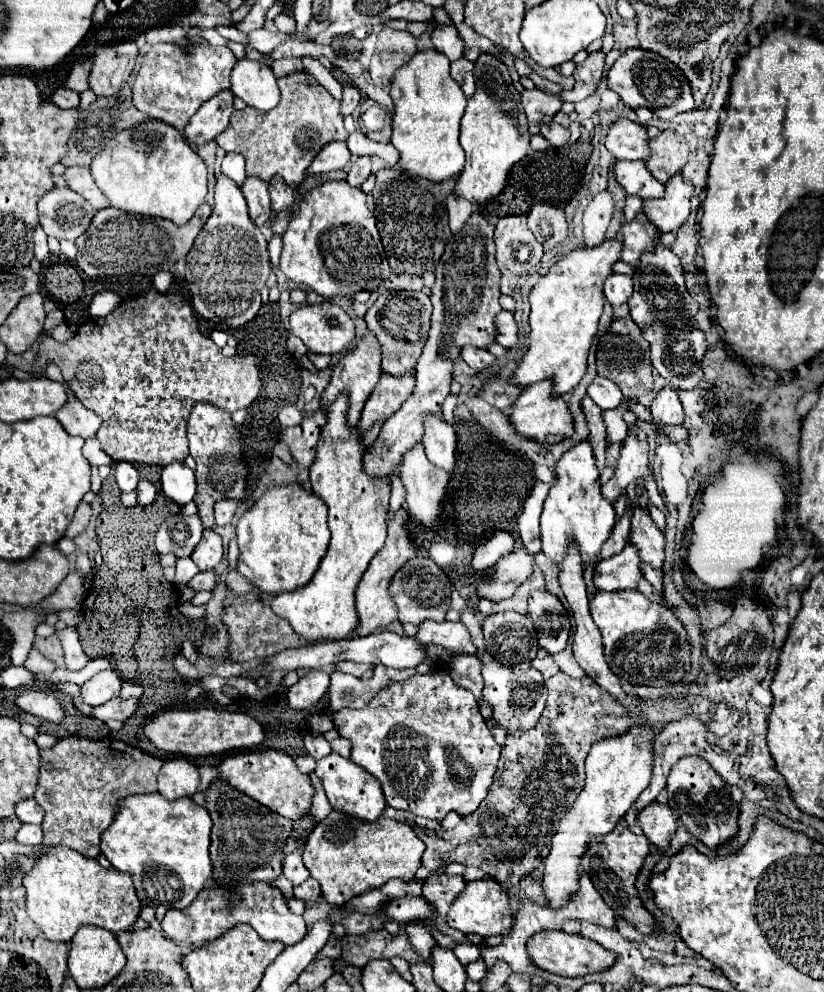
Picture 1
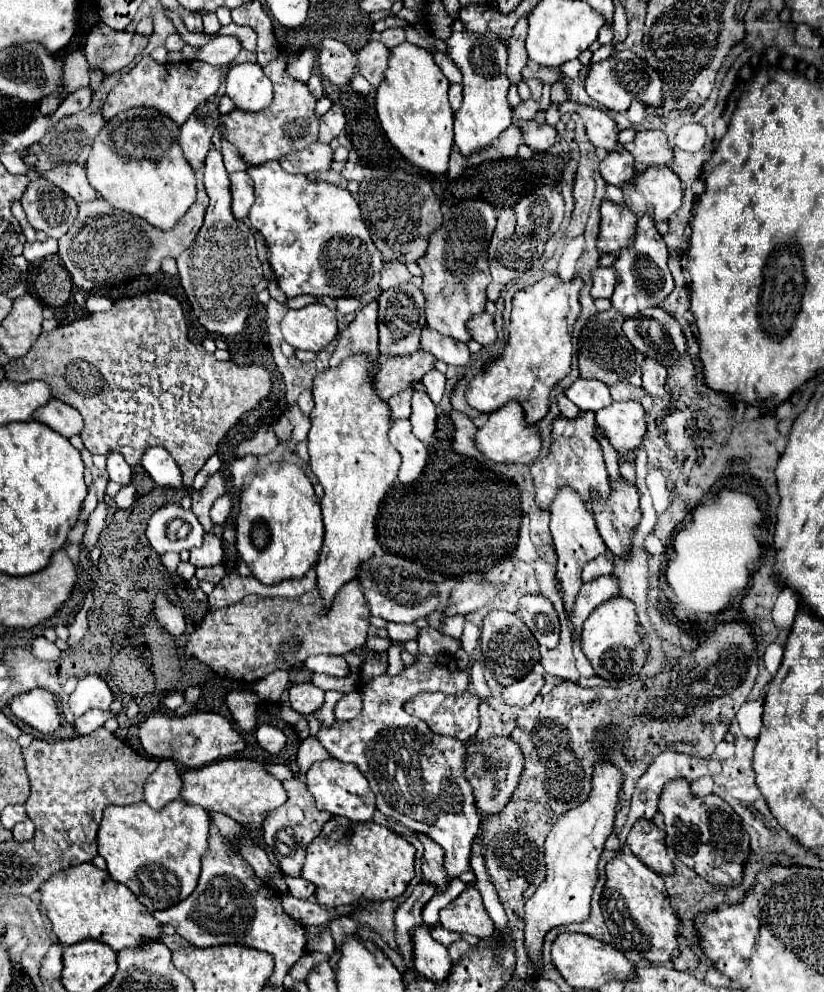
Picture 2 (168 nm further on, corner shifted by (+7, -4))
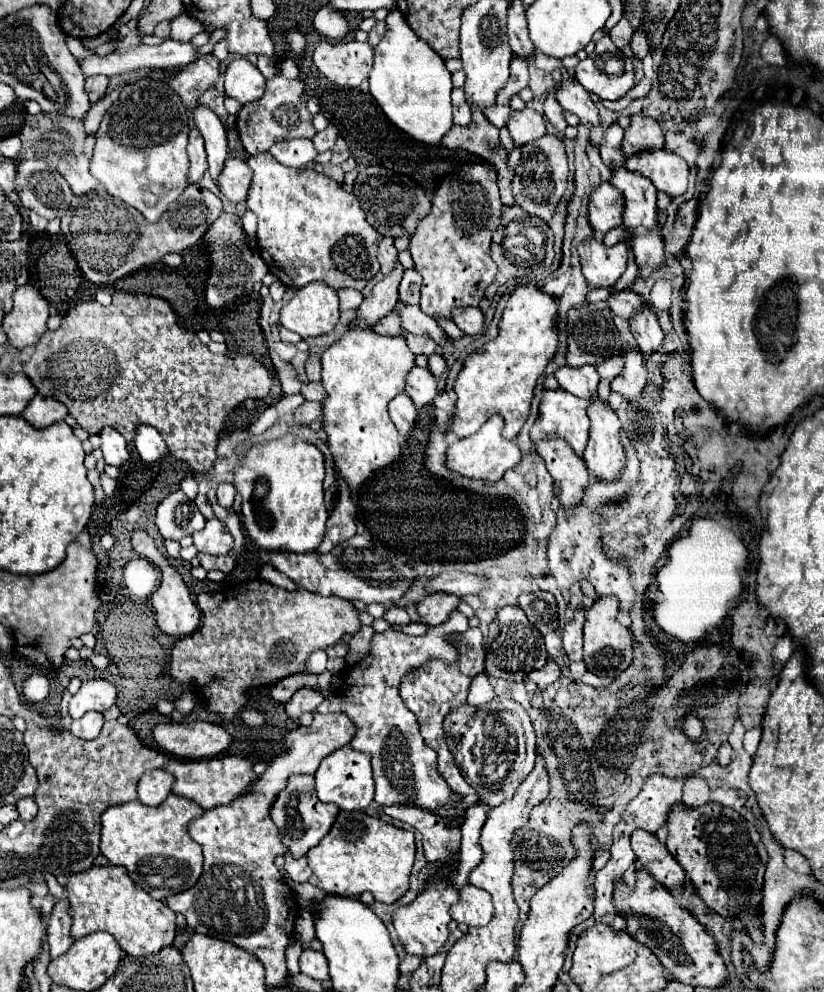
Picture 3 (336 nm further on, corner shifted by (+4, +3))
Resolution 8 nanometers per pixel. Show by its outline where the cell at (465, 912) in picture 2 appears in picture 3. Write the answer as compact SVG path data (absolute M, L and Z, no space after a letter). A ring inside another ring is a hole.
M467 883L459 891L459 901L455 905L451 905L449 915L457 923L479 925L479 927L487 925L491 921L491 917L493 917L491 897L487 895L487 891Z

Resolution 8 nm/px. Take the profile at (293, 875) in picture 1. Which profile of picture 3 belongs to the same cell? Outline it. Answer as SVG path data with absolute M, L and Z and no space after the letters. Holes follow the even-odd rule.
M293 775L293 777L289 777L285 789L279 791L277 799L269 807L269 815L279 829L279 839L283 841L283 845L289 849L289 853L295 859L303 857L311 847L315 847L329 833L337 813L339 813L339 809L335 805L321 803L315 797L313 775Z

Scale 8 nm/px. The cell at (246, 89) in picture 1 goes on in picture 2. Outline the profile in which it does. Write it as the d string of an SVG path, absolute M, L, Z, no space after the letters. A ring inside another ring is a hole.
M236 64L226 74L226 94L238 110L264 110L272 102L272 84L260 64Z

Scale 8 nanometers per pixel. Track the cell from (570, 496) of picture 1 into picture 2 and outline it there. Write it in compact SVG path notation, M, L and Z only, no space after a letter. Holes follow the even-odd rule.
M580 412L572 420L568 420L564 416L558 416L552 422L550 452L546 454L546 458L540 458L530 466L538 506L548 508L552 504L554 496L556 496L556 490L562 488L562 486L572 486L574 490L578 490L586 504L590 504L592 488L598 490L602 498L608 496L608 492L610 492L608 472L606 472L602 448L600 448L598 440L594 438L594 434L596 434L596 418L594 418L592 412Z

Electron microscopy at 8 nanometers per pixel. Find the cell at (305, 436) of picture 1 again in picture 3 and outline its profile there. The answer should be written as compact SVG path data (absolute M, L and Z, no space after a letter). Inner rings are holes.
M313 355L313 357L307 359L307 363L305 363L305 375L307 375L309 383L319 383L321 381L321 363L319 363L317 355Z

